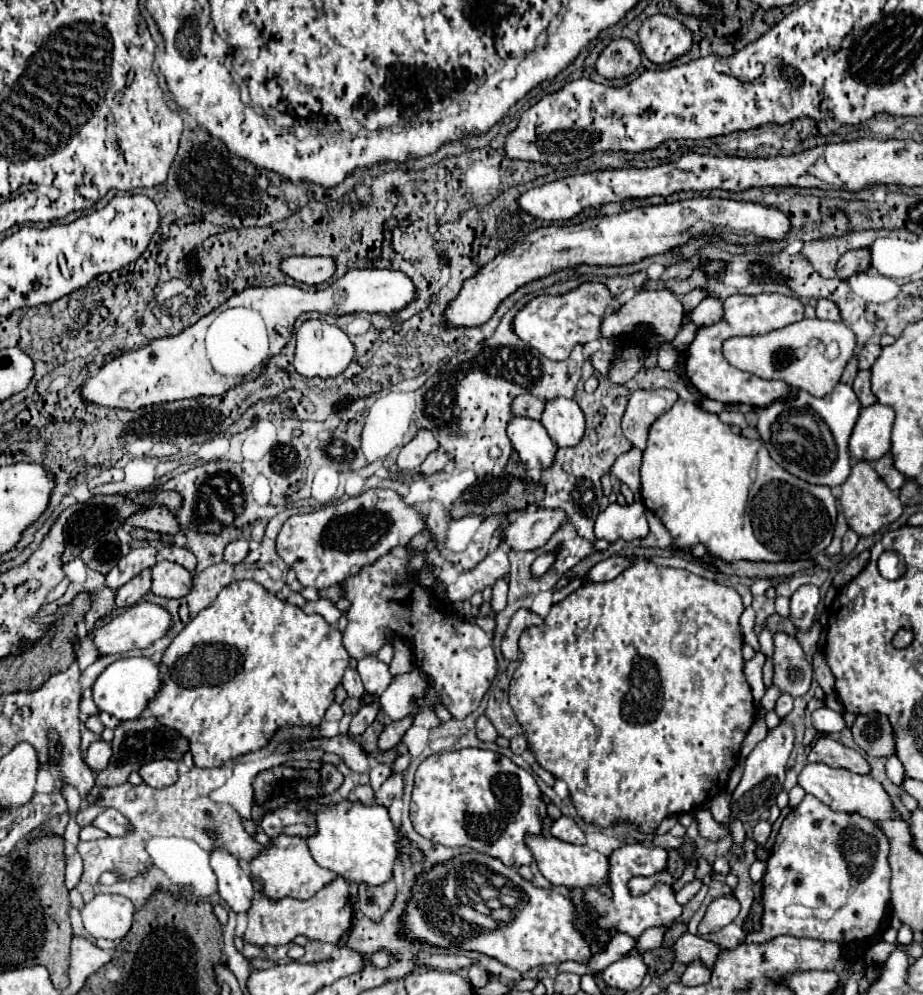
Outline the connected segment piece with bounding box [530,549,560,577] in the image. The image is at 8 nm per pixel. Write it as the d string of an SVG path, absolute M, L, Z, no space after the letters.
M554 549L554 551L550 551L550 553L538 555L538 557L536 557L536 561L534 561L534 563L532 563L532 567L530 567L532 577L542 577L542 575L544 575L552 565L554 565L558 551L560 551L560 549Z

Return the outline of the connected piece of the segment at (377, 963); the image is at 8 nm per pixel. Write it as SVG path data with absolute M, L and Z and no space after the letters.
M380 949L380 951L370 955L370 963L374 967L388 967L390 965L390 957L392 957L392 953L388 953L386 949Z

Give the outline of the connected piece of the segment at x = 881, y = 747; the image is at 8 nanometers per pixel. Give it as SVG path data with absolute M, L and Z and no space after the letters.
M882 713L856 715L850 731L856 745L870 757L888 757L896 753L892 725Z

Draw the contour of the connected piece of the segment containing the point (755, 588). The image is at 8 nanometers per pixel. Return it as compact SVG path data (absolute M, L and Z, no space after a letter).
M756 579L752 585L750 585L750 591L752 591L752 595L764 595L764 591L768 589L768 587L772 587L772 585L778 585L778 583L782 583L784 579Z

